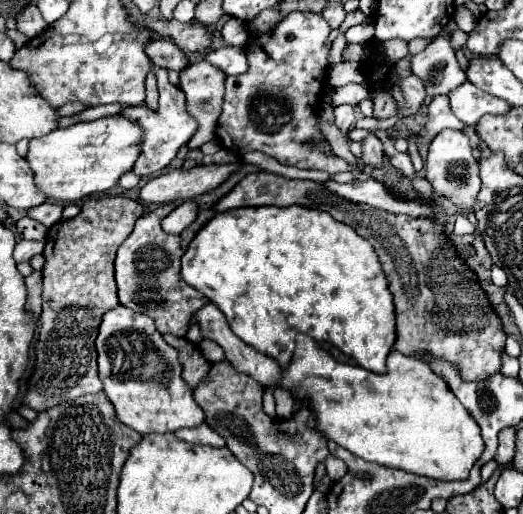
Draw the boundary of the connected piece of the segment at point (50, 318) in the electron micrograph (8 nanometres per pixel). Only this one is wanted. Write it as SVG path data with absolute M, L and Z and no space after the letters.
M101 197L89 199L83 203L83 209L77 217L55 223L47 233L45 243L45 265L43 265L43 313L41 313L41 329L39 339L35 343L35 367L29 377L29 389L23 395L23 405L35 411L47 411L63 401L77 399L85 393L97 393L103 389L103 383L97 375L97 351L95 339L103 313L115 309L119 305L117 287L115 287L115 271L113 259L119 245L133 231L135 221L143 215L143 205L125 197Z

